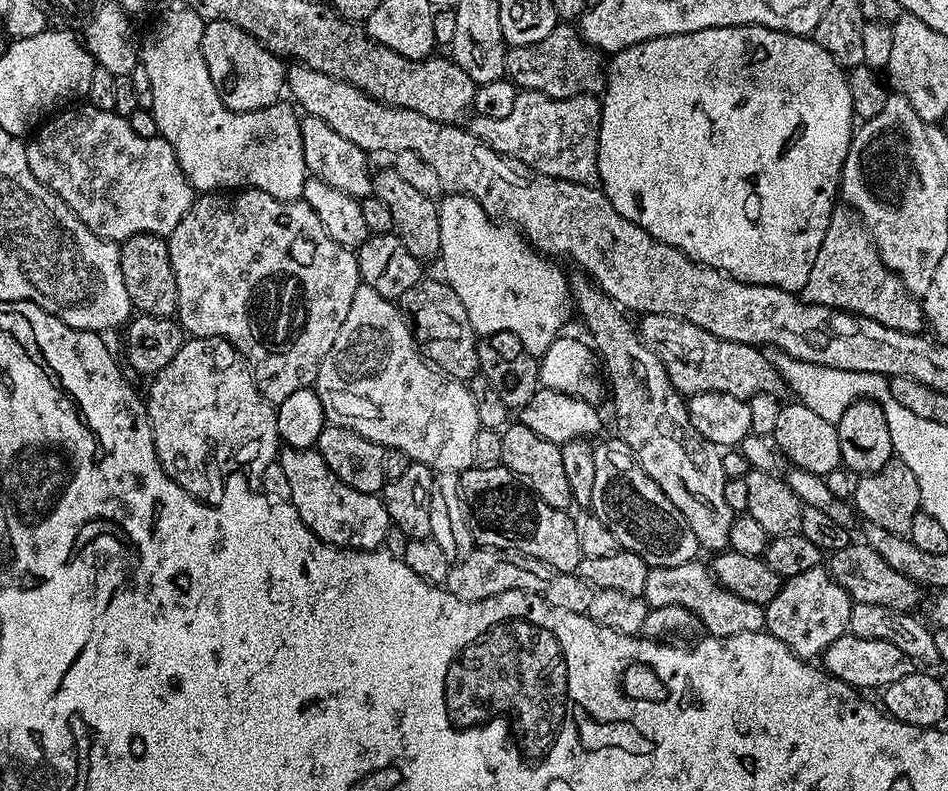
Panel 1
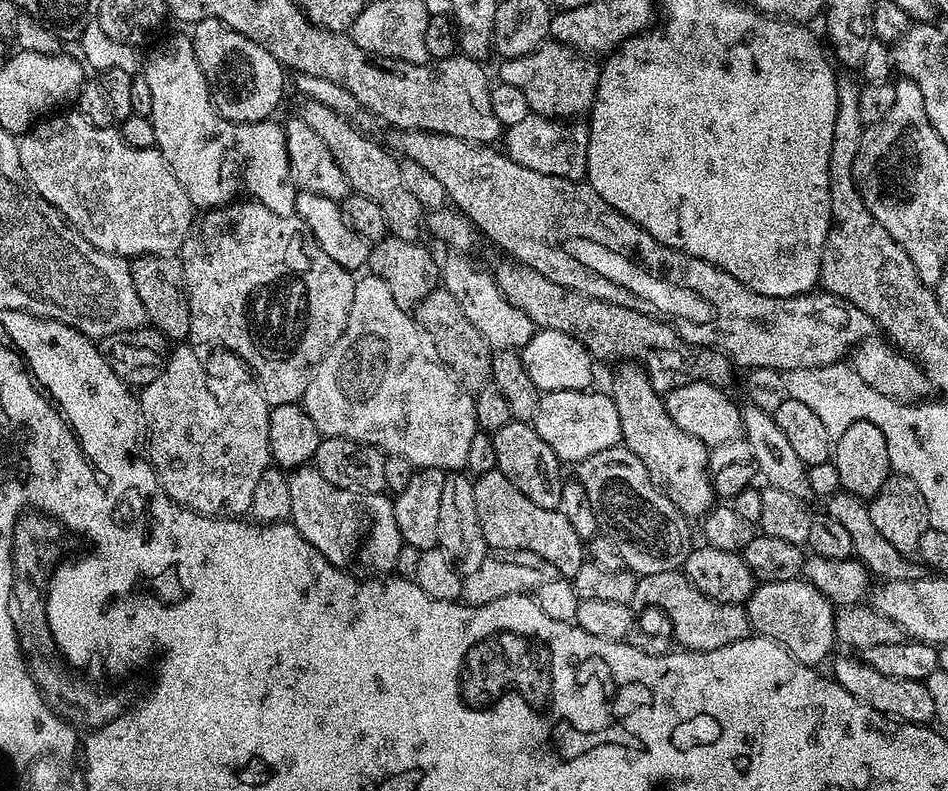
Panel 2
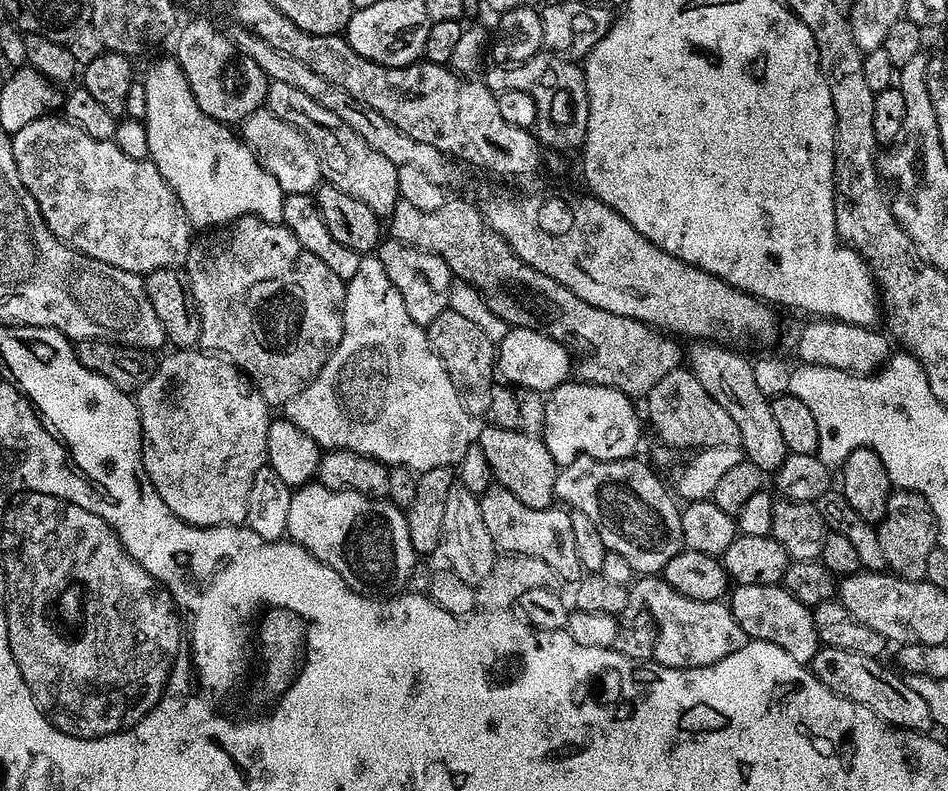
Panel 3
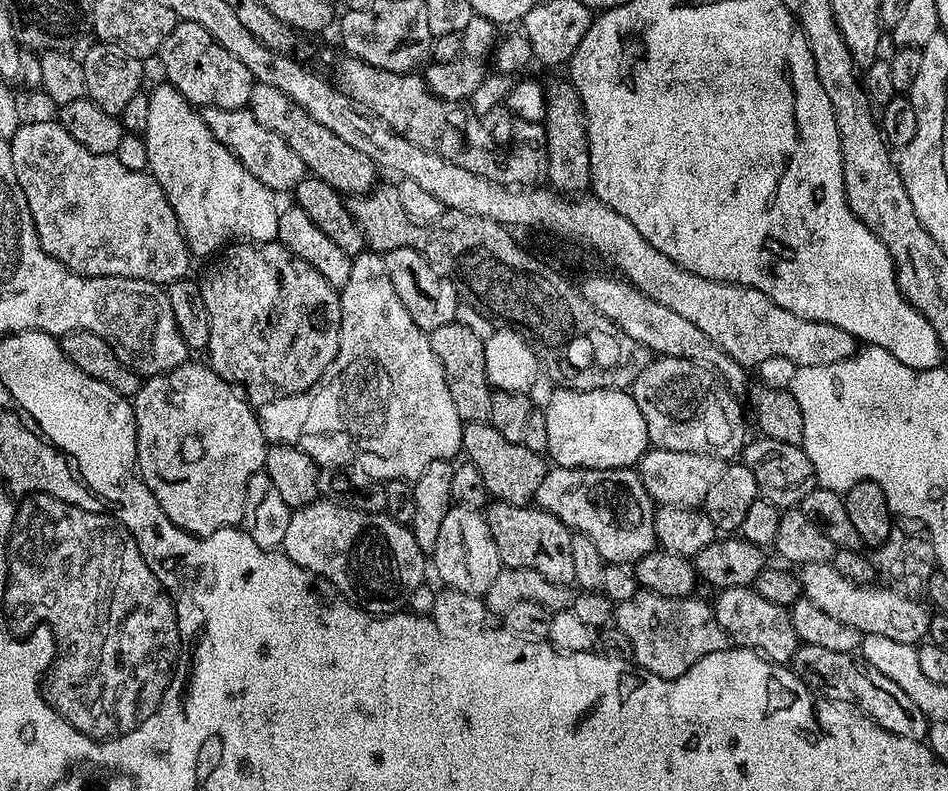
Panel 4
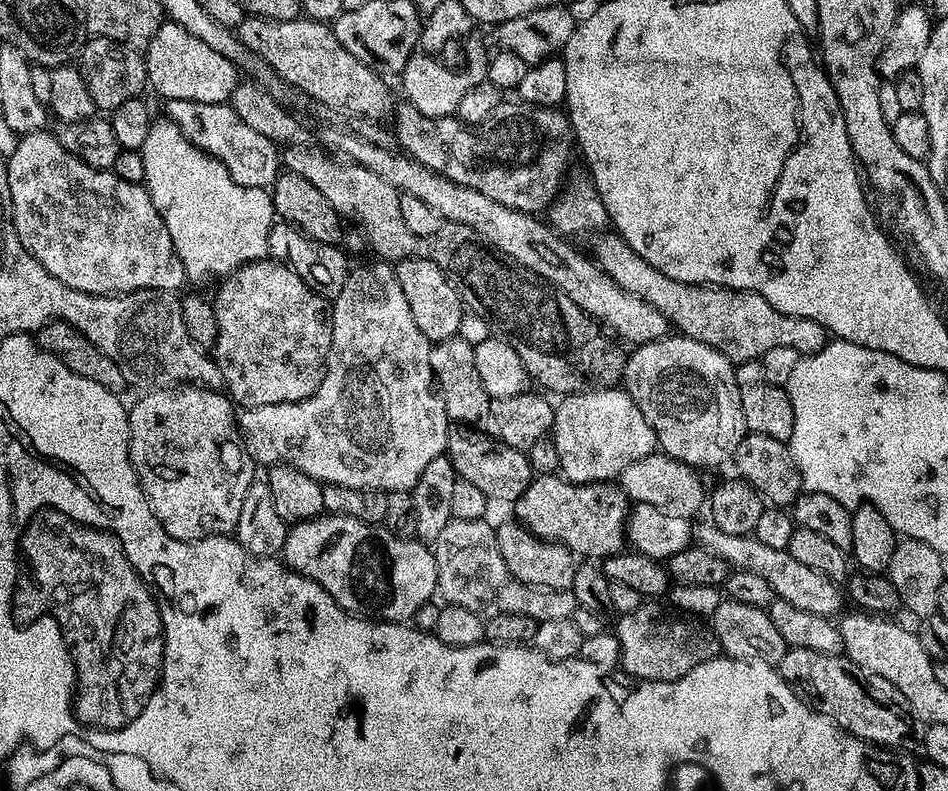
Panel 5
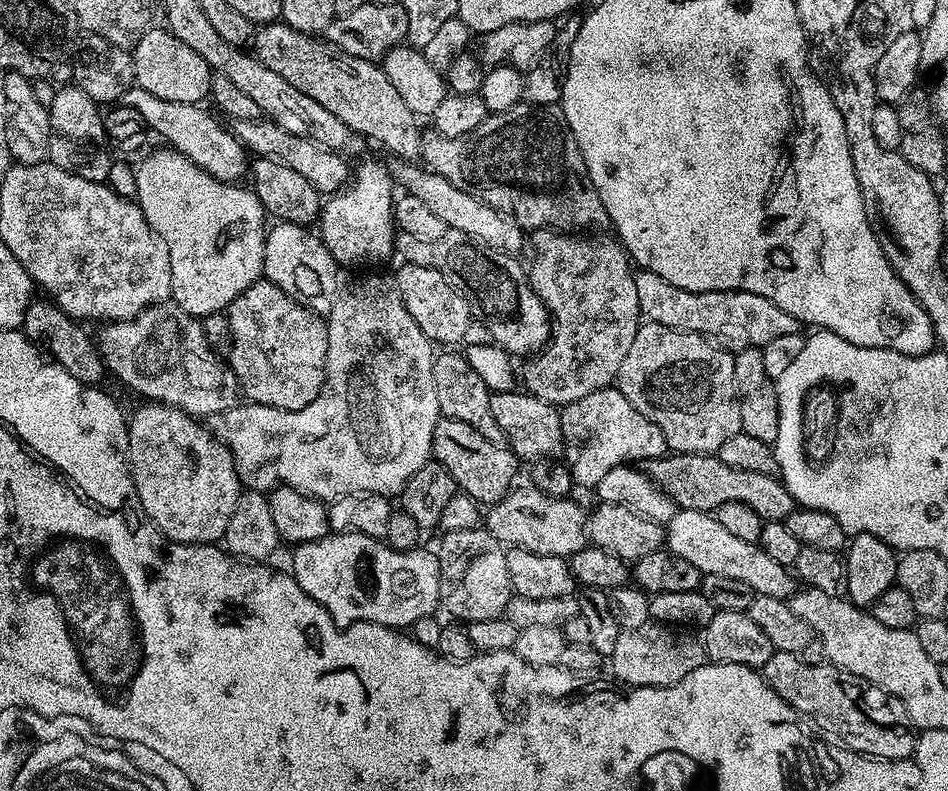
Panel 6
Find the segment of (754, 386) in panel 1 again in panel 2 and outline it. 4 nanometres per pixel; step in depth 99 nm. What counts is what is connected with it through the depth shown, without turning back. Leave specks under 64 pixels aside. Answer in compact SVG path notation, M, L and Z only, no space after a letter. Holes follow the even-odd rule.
M502 264L494 270L500 293L511 304L518 306L518 310L527 314L537 329L549 328L570 334L570 338L582 342L585 350L597 361L639 364L650 378L654 390L661 394L694 382L717 386L728 386L731 382L734 365L725 352L686 342L671 323L626 306L590 298L566 286L558 286L558 282L550 282L550 278L542 278L542 274L534 270L508 264Z

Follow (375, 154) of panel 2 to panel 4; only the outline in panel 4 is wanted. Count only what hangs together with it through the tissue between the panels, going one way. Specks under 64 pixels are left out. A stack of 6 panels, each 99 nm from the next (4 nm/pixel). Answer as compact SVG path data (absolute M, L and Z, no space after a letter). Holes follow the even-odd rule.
M253 83L247 108L254 114L254 118L258 118L258 122L262 122L262 126L266 126L266 130L274 130L274 134L290 142L291 148L296 151L298 158L302 158L305 169L311 175L317 176L319 180L325 180L327 184L334 186L337 192L363 194L377 183L376 163L366 158L362 150L354 150L354 146L342 142L338 134L326 130L322 122L314 122L308 111L299 108L293 100L288 99L276 88Z

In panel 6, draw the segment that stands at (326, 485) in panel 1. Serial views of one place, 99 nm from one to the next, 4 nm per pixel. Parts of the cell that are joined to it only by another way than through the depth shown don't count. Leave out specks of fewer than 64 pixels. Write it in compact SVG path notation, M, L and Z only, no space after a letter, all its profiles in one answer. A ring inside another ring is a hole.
M337 532L324 536L314 543L299 544L292 556L290 574L306 590L314 602L318 602L330 614L330 618L341 630L354 624L381 624L397 630L411 629L420 618L433 615L441 607L440 602L440 557L435 551L399 552L389 548L373 536L357 532Z

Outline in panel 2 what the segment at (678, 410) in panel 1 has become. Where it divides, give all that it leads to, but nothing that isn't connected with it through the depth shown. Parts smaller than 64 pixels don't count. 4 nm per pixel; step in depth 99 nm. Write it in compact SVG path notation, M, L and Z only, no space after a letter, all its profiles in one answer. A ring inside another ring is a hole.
M620 362L615 368L610 395L614 406L618 406L623 447L638 454L656 487L670 498L670 502L674 502L682 515L686 518L707 516L714 507L713 481L708 470L709 445L674 426L674 418L670 418L664 405L664 396L654 390L650 378L639 364Z

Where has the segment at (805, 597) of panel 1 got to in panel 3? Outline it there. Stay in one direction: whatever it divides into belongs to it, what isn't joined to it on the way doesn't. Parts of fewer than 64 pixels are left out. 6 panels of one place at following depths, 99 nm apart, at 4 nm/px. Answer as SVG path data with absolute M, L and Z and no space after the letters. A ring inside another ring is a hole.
M780 584L770 586L735 585L730 592L730 607L734 618L738 618L738 626L749 638L774 642L774 646L782 646L794 662L811 665L814 654L822 647L818 638L818 630L814 626L812 608L798 602L794 594L790 594Z

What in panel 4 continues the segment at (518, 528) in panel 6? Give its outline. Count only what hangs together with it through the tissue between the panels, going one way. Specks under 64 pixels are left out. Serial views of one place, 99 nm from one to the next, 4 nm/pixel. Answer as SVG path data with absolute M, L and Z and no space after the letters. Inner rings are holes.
M549 467L538 487L535 507L554 514L567 528L580 532L597 544L608 564L635 565L646 554L657 551L656 509L635 467L558 468Z

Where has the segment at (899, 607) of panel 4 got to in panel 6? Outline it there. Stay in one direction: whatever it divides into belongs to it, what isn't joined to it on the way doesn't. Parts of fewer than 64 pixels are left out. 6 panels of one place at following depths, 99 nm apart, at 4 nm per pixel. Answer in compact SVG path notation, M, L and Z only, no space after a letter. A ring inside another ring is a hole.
M689 508L676 511L674 518L666 525L666 548L667 551L678 554L678 558L686 558L686 562L698 566L704 576L723 574L725 578L739 578L740 581L747 582L757 596L788 600L798 588L793 573L786 565L774 562L774 558L770 558L770 554L766 554L766 550L762 550L759 543L742 541L730 534L719 524L715 515L707 512Z

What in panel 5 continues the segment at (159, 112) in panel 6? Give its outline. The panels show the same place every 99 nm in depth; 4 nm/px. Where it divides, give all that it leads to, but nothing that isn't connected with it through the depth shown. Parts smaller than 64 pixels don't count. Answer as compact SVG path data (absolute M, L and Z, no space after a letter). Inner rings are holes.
M185 100L167 101L167 119L173 120L182 130L182 134L194 146L203 152L209 152L218 162L230 170L230 178L238 182L238 186L247 188L271 189L277 176L282 171L282 152L270 138L250 130L238 114L234 114L231 103L211 104L210 102L186 102Z

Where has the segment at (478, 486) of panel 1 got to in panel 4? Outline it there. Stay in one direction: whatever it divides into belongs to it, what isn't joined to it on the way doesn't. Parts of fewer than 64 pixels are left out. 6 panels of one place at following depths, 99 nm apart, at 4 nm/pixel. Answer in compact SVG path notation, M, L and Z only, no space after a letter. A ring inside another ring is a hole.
M497 500L486 508L490 534L494 534L494 546L498 546L500 563L506 568L525 568L550 578L550 582L575 585L572 553L572 529L567 528L554 514L538 507L510 505Z

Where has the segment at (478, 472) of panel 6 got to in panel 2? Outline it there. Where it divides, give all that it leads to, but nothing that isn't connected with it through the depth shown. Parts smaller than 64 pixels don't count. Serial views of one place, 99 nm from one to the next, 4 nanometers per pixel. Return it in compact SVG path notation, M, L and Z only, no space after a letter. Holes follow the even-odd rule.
M512 421L498 432L493 433L497 471L510 479L522 494L526 494L535 505L543 509L558 510L561 502L560 476L561 463L546 442L536 432L535 427L527 421Z

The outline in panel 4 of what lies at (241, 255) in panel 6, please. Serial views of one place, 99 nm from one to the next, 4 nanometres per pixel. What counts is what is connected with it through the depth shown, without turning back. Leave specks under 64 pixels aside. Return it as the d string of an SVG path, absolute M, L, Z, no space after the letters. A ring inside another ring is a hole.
M160 82L156 89L148 92L148 101L150 111L146 130L142 134L146 142L148 167L158 186L162 186L178 218L189 253L193 257L211 257L237 242L267 244L275 241L281 214L281 209L276 208L277 193L258 182L258 178L254 178L254 174L250 174L250 170L238 162L236 155L225 144L218 142L214 134L210 134L203 115L173 84Z

